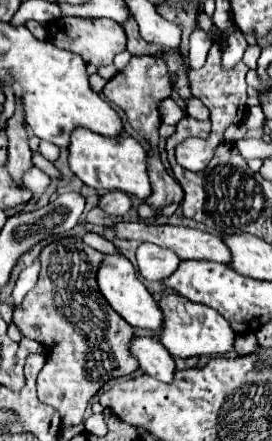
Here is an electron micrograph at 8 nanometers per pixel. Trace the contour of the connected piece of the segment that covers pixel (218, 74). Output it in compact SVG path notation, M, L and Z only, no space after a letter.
M214 42L210 48L206 64L200 70L190 70L190 74L188 74L192 94L196 98L200 98L212 114L212 132L208 138L212 146L218 146L220 142L224 142L224 130L232 124L240 124L244 118L244 108L246 108L246 102L244 102L246 100L246 80L244 80L244 76L246 76L246 72L248 72L248 66L242 62L236 64L236 68L232 68L228 72L222 70L222 66L220 66L220 42Z

